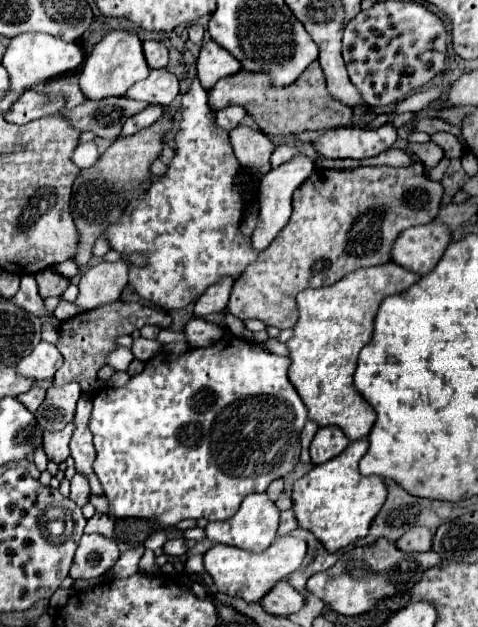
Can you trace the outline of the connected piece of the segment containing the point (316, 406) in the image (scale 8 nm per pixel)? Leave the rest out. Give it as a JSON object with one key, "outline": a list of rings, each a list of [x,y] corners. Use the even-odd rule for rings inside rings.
{"outline":[[[384,263],[378,267],[352,271],[330,287],[304,289],[296,297],[298,321],[294,325],[292,339],[286,341],[292,359],[288,379],[300,393],[300,399],[308,409],[308,419],[320,425],[310,445],[310,457],[314,465],[326,463],[328,459],[336,457],[348,447],[350,441],[368,437],[376,415],[352,383],[358,353],[372,337],[370,319],[376,317],[380,301],[388,295],[408,289],[418,279],[420,275],[408,269],[400,269],[396,263]]]}

